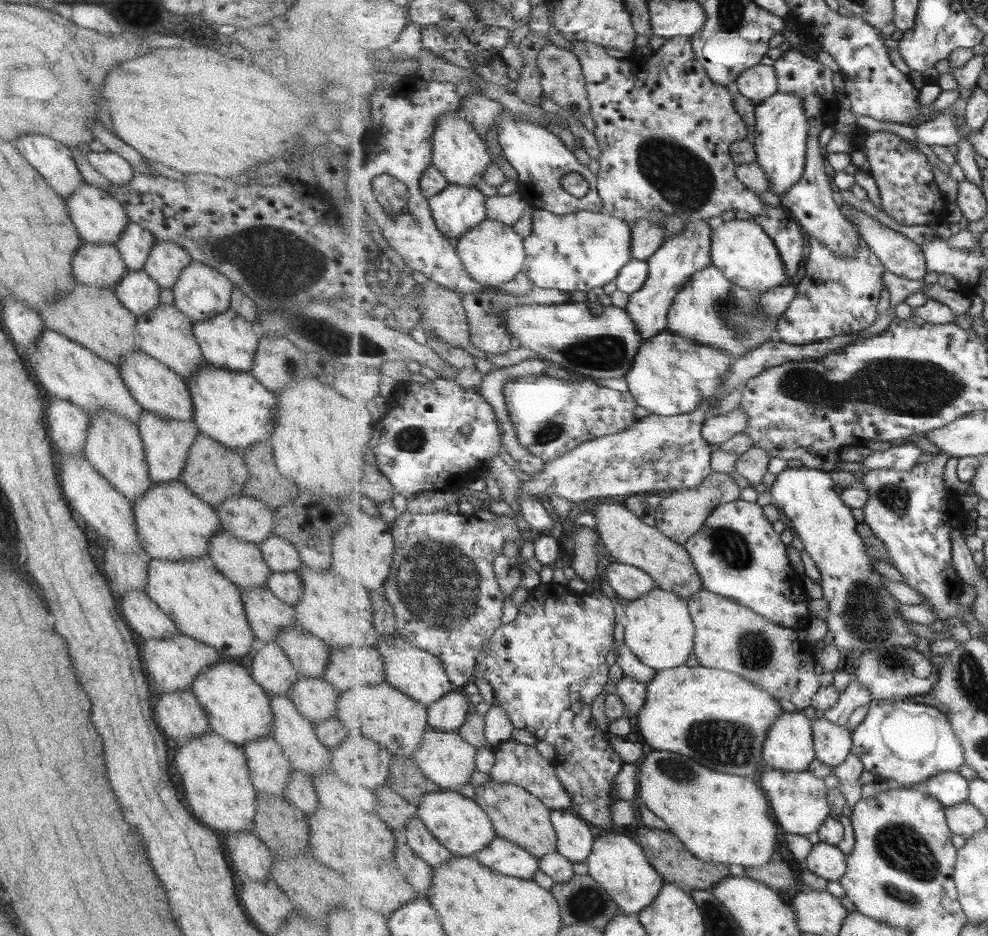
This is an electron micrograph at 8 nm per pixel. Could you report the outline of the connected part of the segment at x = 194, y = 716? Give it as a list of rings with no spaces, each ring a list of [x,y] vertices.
[[[189,689],[162,692],[152,710],[161,733],[178,744],[210,730],[203,707]]]

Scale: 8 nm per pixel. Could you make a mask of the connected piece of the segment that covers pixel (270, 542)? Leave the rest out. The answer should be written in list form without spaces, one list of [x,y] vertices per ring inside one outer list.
[[[272,535],[258,544],[261,556],[267,567],[275,572],[298,571],[301,568],[301,559],[297,549],[279,536]]]

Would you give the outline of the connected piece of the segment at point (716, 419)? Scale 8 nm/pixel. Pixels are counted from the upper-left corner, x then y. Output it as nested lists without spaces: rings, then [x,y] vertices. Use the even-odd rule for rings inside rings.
[[[737,407],[724,415],[709,416],[704,422],[702,435],[709,444],[723,444],[733,436],[743,433],[749,424],[749,415]]]

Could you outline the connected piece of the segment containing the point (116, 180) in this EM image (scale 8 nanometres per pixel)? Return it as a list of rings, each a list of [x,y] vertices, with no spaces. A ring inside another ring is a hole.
[[[89,150],[86,153],[88,164],[100,176],[103,176],[114,185],[124,185],[135,175],[132,167],[127,160],[115,152],[106,150],[105,152],[97,152]]]

